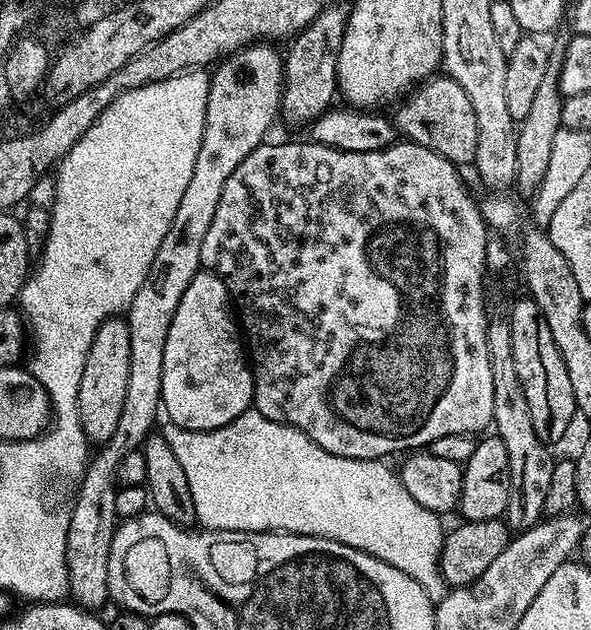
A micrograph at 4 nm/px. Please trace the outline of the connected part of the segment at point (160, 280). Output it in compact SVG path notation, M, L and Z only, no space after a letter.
M251 43L243 48L234 50L233 53L221 58L213 66L212 72L209 74L210 86L208 87L208 101L207 101L207 114L204 115L204 123L206 126L203 129L203 141L200 143L199 155L196 158L196 163L192 172L192 179L188 182L188 187L185 188L184 195L181 196L180 205L176 210L176 215L172 218L172 225L168 229L168 233L164 235L163 242L160 243L159 250L156 251L156 257L152 261L151 270L148 271L147 278L144 283L140 284L140 289L136 291L135 297L132 299L128 308L128 324L130 326L130 362L128 363L128 391L124 391L124 407L120 411L120 419L116 423L116 431L112 431L112 439L101 442L97 446L98 454L91 456L86 462L86 471L82 475L82 480L77 482L76 492L72 497L72 504L70 507L70 522L68 523L68 547L66 548L66 562L68 563L68 577L70 579L70 592L69 596L81 608L87 611L98 611L102 604L107 604L110 592L108 591L108 555L112 551L112 539L114 538L114 530L120 524L120 518L116 511L116 495L118 494L119 486L116 484L118 481L118 468L124 459L124 455L128 455L128 451L133 449L141 449L142 444L146 442L146 438L150 436L154 426L154 420L157 419L158 413L160 417L160 406L162 404L162 380L164 379L164 351L168 343L168 327L172 327L172 315L176 315L176 307L180 303L180 295L184 295L184 291L188 287L188 283L192 283L192 279L200 271L202 265L202 248L204 247L204 235L208 235L208 227L212 223L212 215L216 215L216 207L220 203L220 195L224 191L224 183L228 183L228 179L232 175L232 171L236 171L236 167L245 159L248 154L267 140L266 132L270 129L270 124L274 121L274 116L279 116L280 106L282 103L282 66L284 64L284 57L281 52L277 53L273 49L273 44L270 43Z

